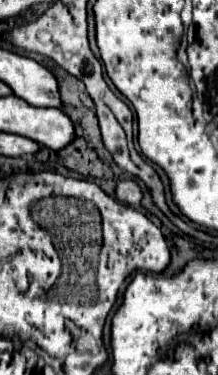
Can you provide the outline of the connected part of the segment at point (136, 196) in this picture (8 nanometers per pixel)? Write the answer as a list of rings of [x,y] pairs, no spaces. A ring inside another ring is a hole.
[[[120,181],[116,187],[116,197],[130,207],[138,207],[142,201],[142,189],[136,181]]]

